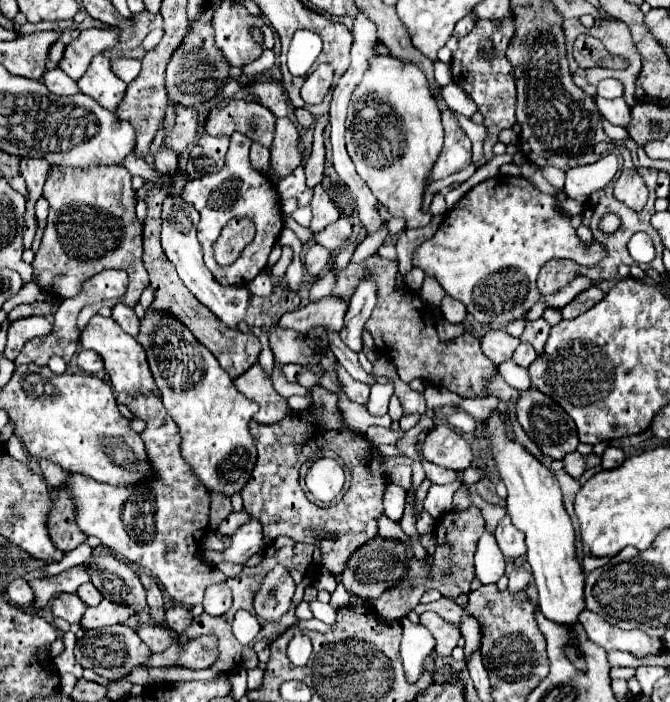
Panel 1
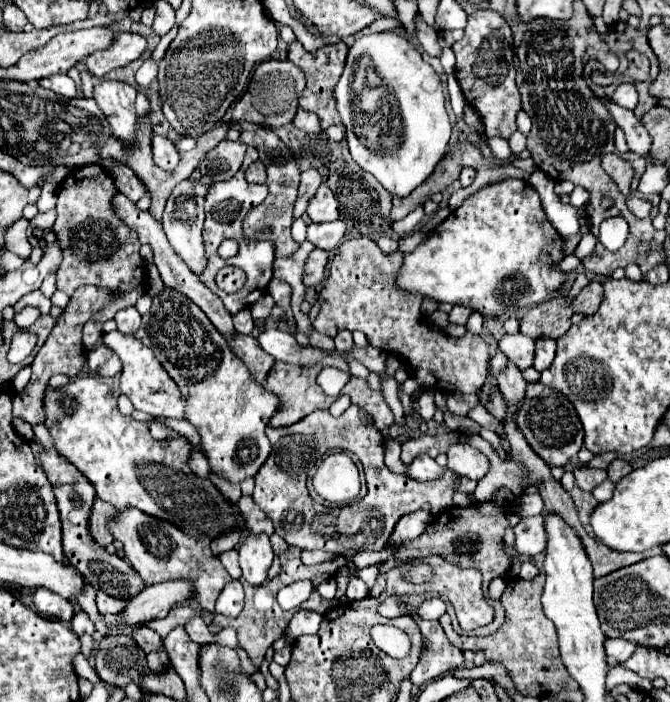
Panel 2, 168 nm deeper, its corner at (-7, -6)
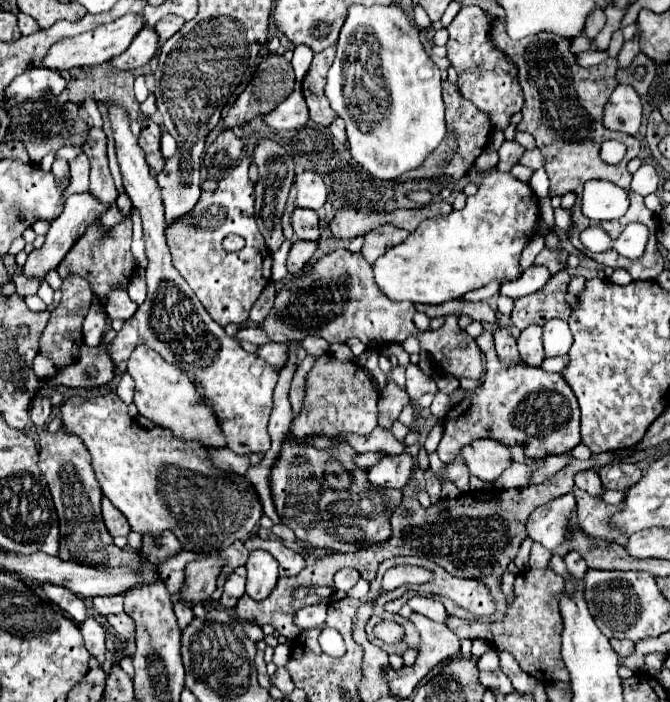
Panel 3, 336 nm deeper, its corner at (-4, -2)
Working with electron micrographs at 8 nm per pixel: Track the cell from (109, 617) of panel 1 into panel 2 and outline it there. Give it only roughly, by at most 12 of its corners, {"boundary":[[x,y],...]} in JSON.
{"boundary":[[185,580],[147,586],[121,616],[137,626],[195,598]]}

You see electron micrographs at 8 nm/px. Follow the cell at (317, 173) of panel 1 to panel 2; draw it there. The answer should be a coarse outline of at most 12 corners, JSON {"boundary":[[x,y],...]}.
{"boundary":[[315,168],[301,174],[293,218],[305,214],[311,194],[323,184]]}

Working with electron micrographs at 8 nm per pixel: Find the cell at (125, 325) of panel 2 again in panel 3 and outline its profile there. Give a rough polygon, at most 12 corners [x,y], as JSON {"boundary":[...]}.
{"boundary":[[112,290],[106,314],[112,320],[132,318],[138,308],[128,292]]}

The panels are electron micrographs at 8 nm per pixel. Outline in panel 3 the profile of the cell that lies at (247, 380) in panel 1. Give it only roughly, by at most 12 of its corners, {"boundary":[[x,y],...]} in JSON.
{"boundary":[[324,354],[306,376],[298,438],[366,436],[378,392],[360,364]]}

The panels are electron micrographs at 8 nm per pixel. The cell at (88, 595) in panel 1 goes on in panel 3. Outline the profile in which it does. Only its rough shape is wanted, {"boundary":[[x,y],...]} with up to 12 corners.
{"boundary":[[122,596],[94,598],[94,610],[100,616],[120,614]]}

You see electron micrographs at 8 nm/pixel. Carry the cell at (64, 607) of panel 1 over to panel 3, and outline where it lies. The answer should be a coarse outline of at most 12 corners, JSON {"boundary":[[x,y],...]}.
{"boundary":[[88,616],[80,634],[88,652],[102,664],[106,634],[102,624]]}

